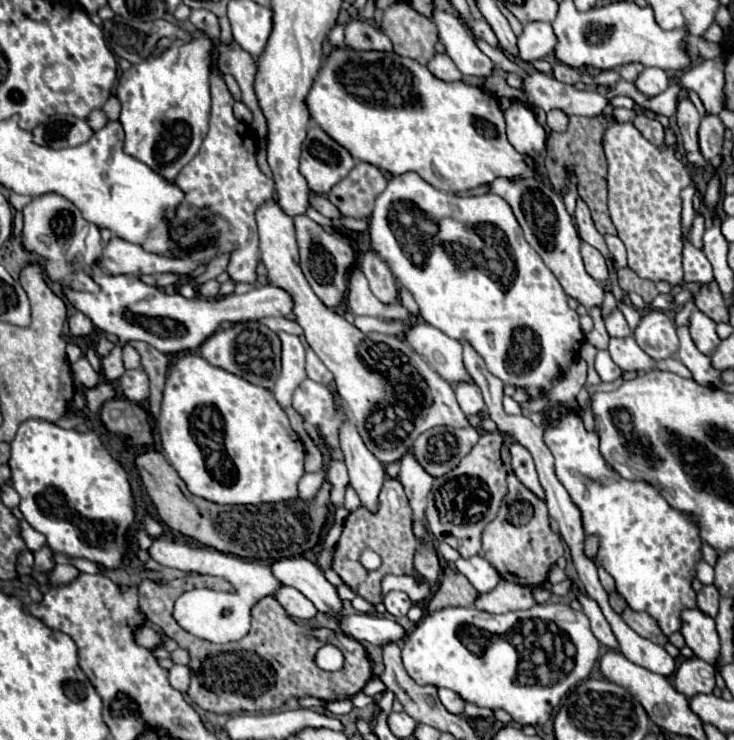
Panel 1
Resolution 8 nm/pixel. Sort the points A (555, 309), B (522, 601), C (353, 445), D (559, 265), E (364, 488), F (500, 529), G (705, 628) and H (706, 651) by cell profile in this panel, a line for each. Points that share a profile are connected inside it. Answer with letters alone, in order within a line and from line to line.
A
B
C E
D
F
G H

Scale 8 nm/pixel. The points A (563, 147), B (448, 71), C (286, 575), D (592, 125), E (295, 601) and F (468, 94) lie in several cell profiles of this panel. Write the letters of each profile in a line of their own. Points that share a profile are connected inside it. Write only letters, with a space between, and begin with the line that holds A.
A D
B
C
E
F

